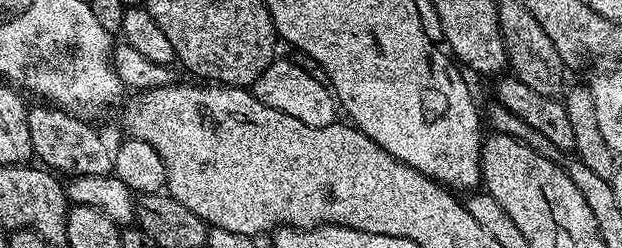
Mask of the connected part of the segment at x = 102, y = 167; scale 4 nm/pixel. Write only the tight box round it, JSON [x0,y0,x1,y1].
[26,104,114,176]

